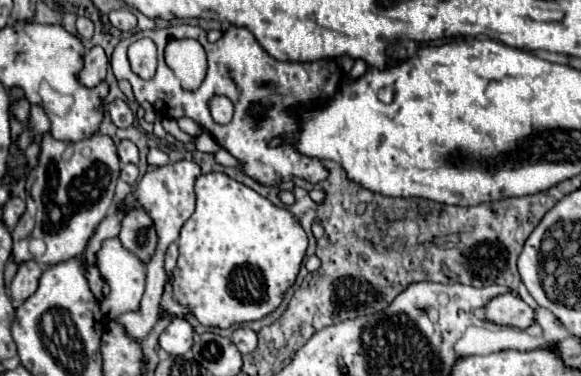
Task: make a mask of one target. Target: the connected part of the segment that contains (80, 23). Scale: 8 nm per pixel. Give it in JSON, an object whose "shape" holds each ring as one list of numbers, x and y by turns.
{"shape":[[78,17,76,27,82,39,90,39,94,34,94,24,87,17]]}

